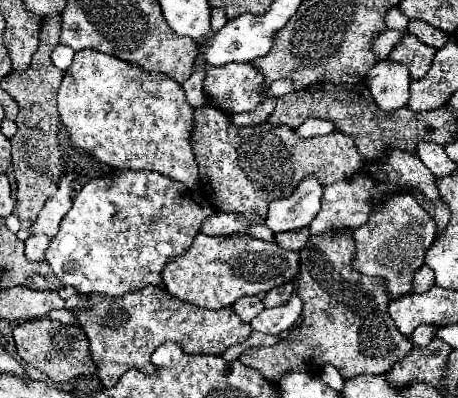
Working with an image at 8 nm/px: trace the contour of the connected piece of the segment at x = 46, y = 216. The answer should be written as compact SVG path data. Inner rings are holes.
M67 173L61 183L59 183L59 191L45 201L39 217L33 221L33 225L29 227L31 235L37 233L45 233L49 237L57 235L59 231L59 221L63 219L63 215L71 209L73 199L71 199L71 191L73 191L73 181L75 181L77 173Z

